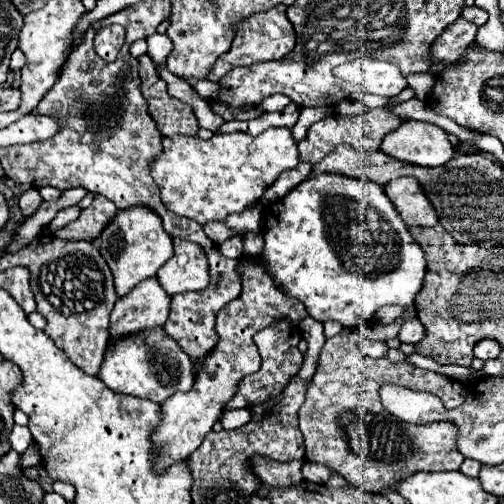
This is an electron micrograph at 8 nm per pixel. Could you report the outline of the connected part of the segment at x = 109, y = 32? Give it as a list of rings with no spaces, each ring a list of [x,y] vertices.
[[[108,25],[96,33],[94,49],[104,61],[114,61],[118,51],[124,45],[124,27],[122,25]]]

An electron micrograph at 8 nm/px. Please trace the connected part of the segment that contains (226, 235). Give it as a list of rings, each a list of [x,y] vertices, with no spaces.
[[[212,221],[210,225],[202,225],[202,227],[204,227],[204,233],[208,237],[212,237],[212,241],[216,241],[216,245],[220,245],[232,237],[232,231],[222,221]]]

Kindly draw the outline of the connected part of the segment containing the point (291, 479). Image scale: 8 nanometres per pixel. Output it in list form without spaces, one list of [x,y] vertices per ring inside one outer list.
[[[252,457],[250,461],[250,473],[254,477],[260,477],[260,481],[268,483],[268,485],[280,485],[280,487],[288,487],[288,485],[296,485],[302,481],[302,473],[300,467],[304,465],[304,461],[290,461],[290,463],[280,463],[280,461],[272,461],[266,457]]]

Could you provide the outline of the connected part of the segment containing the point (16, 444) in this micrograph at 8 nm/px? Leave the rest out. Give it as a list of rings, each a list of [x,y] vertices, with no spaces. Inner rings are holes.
[[[14,425],[12,433],[10,433],[10,445],[12,445],[14,451],[24,453],[32,445],[32,433],[30,433],[30,429]]]

